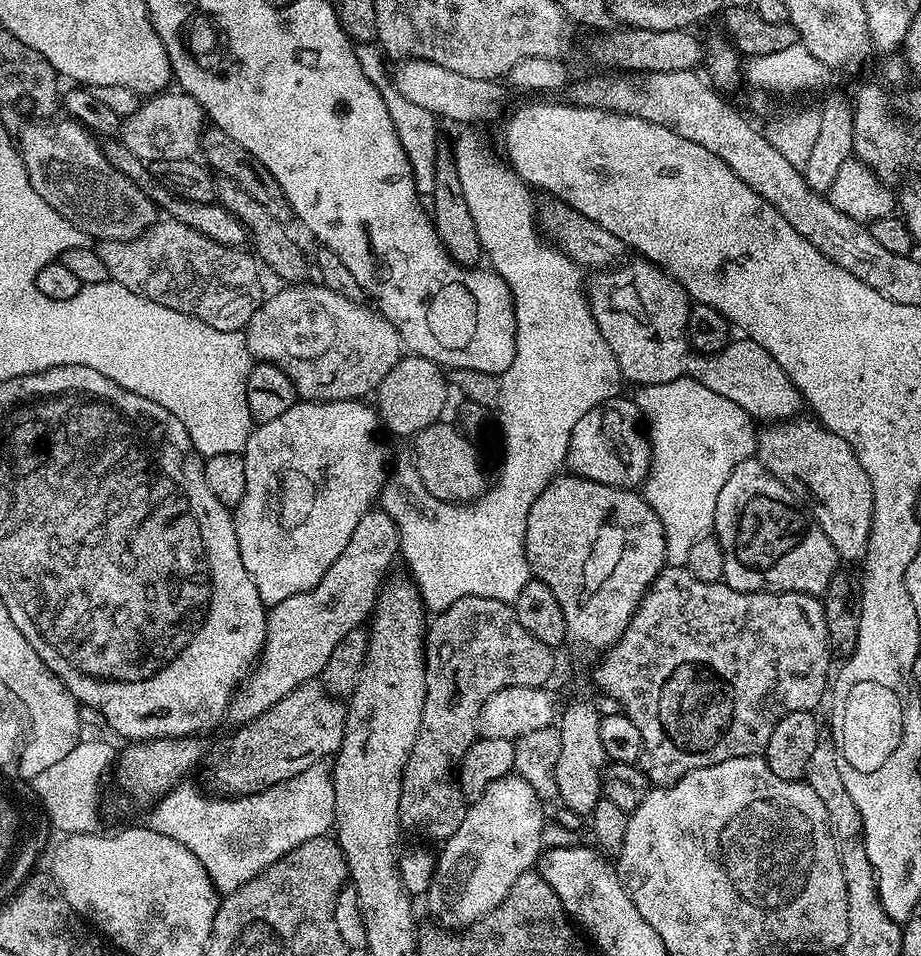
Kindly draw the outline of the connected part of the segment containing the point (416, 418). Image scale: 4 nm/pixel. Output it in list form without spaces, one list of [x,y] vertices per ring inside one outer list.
[[[411,354],[401,355],[400,361],[394,366],[394,370],[390,370],[390,374],[386,374],[386,378],[382,378],[380,387],[376,389],[374,393],[374,407],[380,417],[380,423],[385,429],[389,428],[396,436],[408,436],[408,438],[415,437],[416,433],[426,430],[426,426],[437,423],[441,419],[440,416],[444,412],[444,407],[448,404],[448,388],[450,392],[450,384],[446,379],[445,369],[441,368],[440,365],[435,364],[430,358],[422,358],[421,356],[414,356]]]

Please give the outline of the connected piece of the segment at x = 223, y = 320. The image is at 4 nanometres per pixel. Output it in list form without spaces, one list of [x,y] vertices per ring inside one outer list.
[[[157,219],[152,227],[132,240],[102,240],[98,251],[115,283],[150,298],[170,310],[190,314],[214,330],[239,332],[247,329],[250,318],[262,303],[261,265],[251,251],[228,247],[191,229],[180,221]]]

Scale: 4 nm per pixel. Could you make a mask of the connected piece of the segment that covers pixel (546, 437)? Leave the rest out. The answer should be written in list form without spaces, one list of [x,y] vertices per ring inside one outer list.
[[[464,130],[461,132],[464,133],[457,138],[456,146],[454,145],[458,177],[459,181],[462,182],[462,193],[463,197],[466,198],[467,208],[470,209],[471,217],[474,218],[478,242],[483,248],[483,255],[486,260],[488,258],[489,262],[487,261],[487,263],[490,265],[491,271],[499,274],[506,282],[506,286],[510,286],[512,291],[512,301],[516,311],[516,353],[514,354],[514,362],[510,362],[510,366],[498,377],[500,382],[498,415],[500,415],[500,432],[504,435],[504,457],[500,460],[500,477],[497,478],[496,485],[493,488],[491,485],[483,496],[472,501],[471,504],[448,504],[444,500],[434,498],[434,494],[430,494],[430,490],[426,490],[426,486],[422,486],[422,478],[416,473],[415,467],[408,465],[407,468],[406,465],[400,464],[397,468],[395,465],[387,473],[384,487],[380,490],[379,507],[383,508],[386,514],[390,514],[390,518],[394,518],[394,526],[398,526],[398,534],[400,535],[399,555],[402,560],[404,556],[405,562],[408,563],[408,568],[412,571],[410,579],[420,592],[425,609],[432,614],[445,612],[450,606],[454,606],[454,602],[458,602],[458,598],[463,596],[494,598],[503,604],[515,605],[518,594],[522,594],[522,586],[526,586],[526,582],[530,579],[530,569],[526,558],[526,518],[530,518],[530,506],[534,506],[534,498],[538,498],[538,494],[542,494],[542,490],[546,490],[546,486],[556,479],[558,473],[565,467],[564,458],[568,453],[570,434],[574,430],[578,418],[582,418],[582,414],[586,414],[586,410],[594,410],[594,406],[617,399],[619,392],[616,391],[619,390],[620,384],[622,385],[618,362],[614,358],[610,346],[606,346],[606,338],[602,338],[596,325],[596,319],[592,316],[592,308],[588,304],[586,291],[586,276],[583,276],[585,273],[581,266],[576,264],[563,248],[553,246],[547,239],[542,238],[541,229],[538,227],[538,204],[532,201],[531,194],[533,195],[533,193],[530,191],[529,185],[525,184],[499,155],[497,155],[498,157],[491,156],[487,146],[472,133],[475,131]]]

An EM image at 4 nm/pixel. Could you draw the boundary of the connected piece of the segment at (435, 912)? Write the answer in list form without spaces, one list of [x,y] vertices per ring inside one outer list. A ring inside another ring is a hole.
[[[515,774],[498,778],[498,782],[490,782],[484,793],[467,805],[462,826],[454,830],[449,840],[443,841],[441,848],[444,849],[436,856],[434,878],[426,893],[428,912],[437,920],[433,921],[441,929],[463,930],[490,914],[490,910],[494,910],[500,905],[502,898],[506,898],[510,886],[518,882],[521,874],[529,871],[539,861],[542,855],[542,826],[546,823],[544,808],[545,805],[538,794],[534,794],[530,782]]]

